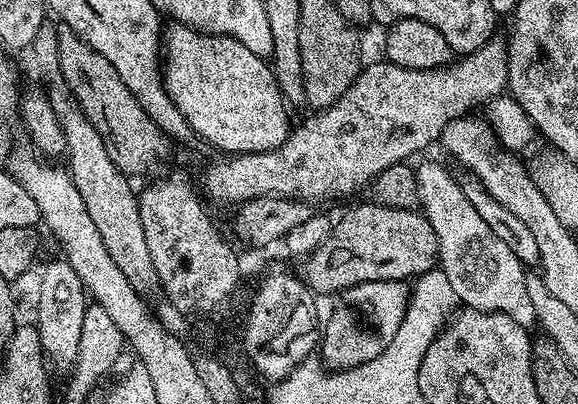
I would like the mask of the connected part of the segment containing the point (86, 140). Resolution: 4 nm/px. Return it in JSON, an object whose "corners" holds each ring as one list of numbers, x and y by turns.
{"corners":[[44,25,33,37,29,54,35,62,36,69,43,74,43,83,47,86,46,97,66,139,66,170,71,173,73,185,77,185,77,193,81,193,81,201,85,201,85,209,89,209,89,217,93,217,93,225,96,226,109,257,116,262,121,273,129,281,130,287,142,295,150,295,149,293,155,291,157,293,160,290,159,278,145,242,136,188,131,188,132,180,115,166,111,152,105,149,105,143,101,141,101,135,97,133,97,129,93,129,89,117,85,117,69,85,65,85,65,77,61,73,57,57,58,36,58,30,54,26,51,28,50,25]]}

